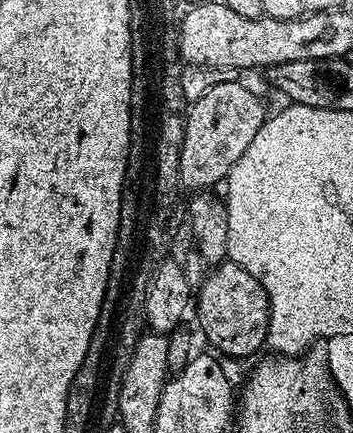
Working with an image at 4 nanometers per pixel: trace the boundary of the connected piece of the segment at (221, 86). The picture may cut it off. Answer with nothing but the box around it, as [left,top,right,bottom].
[179,81,268,191]

